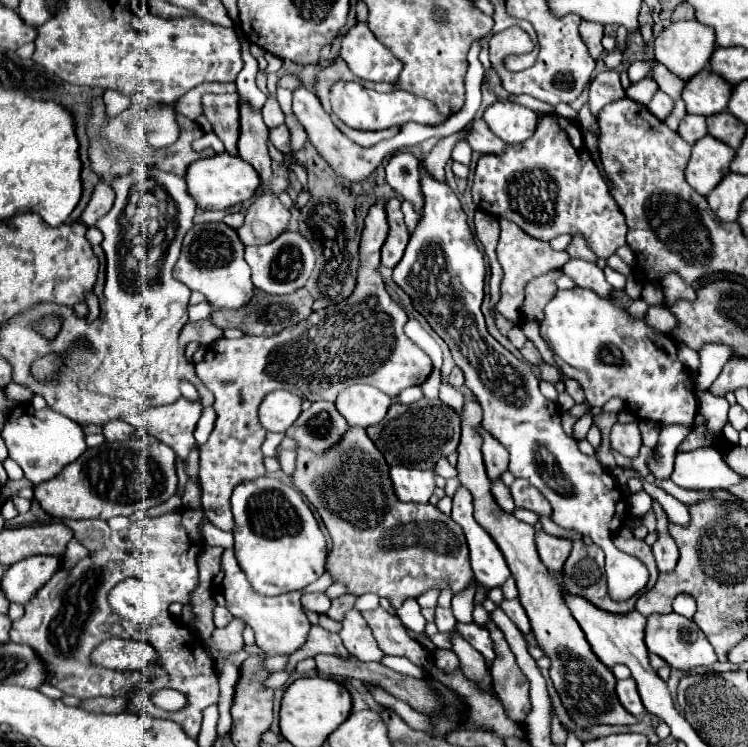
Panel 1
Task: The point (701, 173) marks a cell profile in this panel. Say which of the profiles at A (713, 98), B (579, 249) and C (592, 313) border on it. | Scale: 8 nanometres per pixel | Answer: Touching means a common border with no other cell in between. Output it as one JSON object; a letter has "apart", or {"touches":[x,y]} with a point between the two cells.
{"A":"apart","B":"apart","C":"apart"}

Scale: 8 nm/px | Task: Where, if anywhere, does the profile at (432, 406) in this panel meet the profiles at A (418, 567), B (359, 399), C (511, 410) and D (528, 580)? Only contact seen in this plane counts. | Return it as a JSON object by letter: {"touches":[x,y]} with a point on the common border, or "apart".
{"A":{"touches":[377,448]},"B":{"touches":[383,418]},"C":"apart","D":{"touches":[460,433]}}

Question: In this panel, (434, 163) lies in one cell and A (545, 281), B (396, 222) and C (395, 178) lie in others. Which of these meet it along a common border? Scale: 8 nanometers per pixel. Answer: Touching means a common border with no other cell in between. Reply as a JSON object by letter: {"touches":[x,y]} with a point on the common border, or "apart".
{"A":"apart","B":"apart","C":{"touches":[420,165]}}

